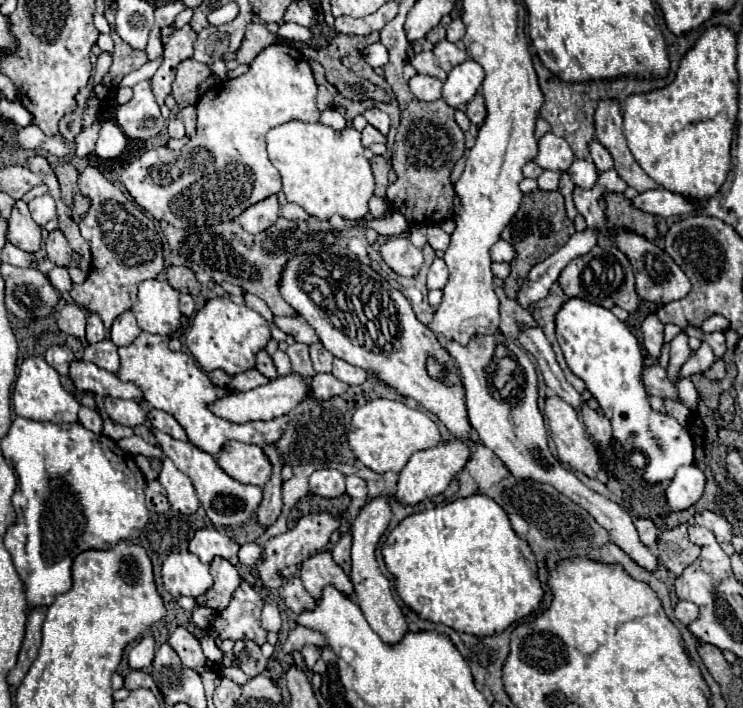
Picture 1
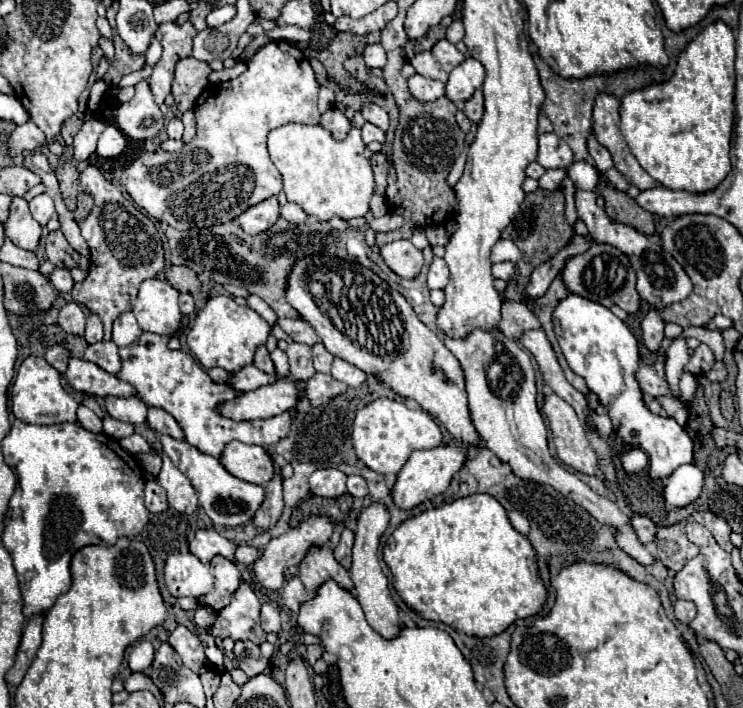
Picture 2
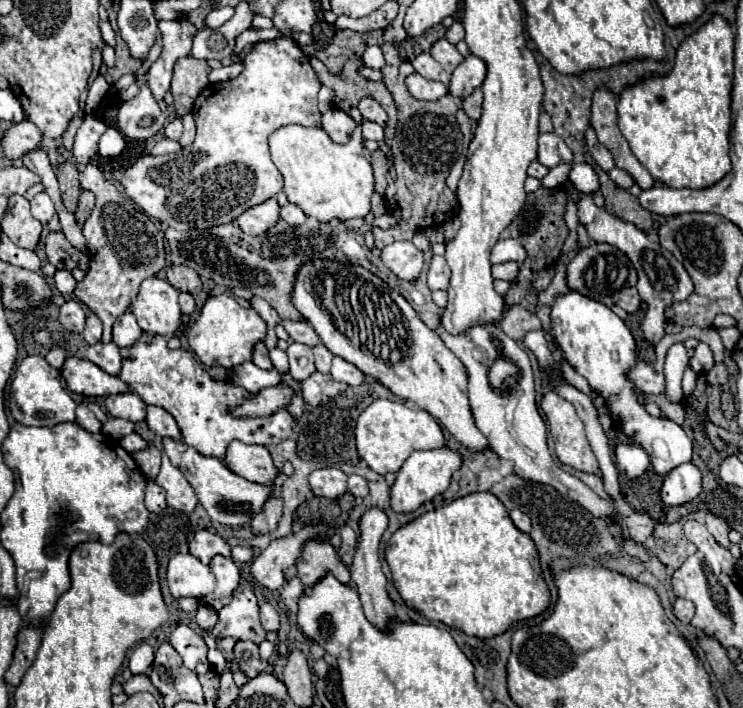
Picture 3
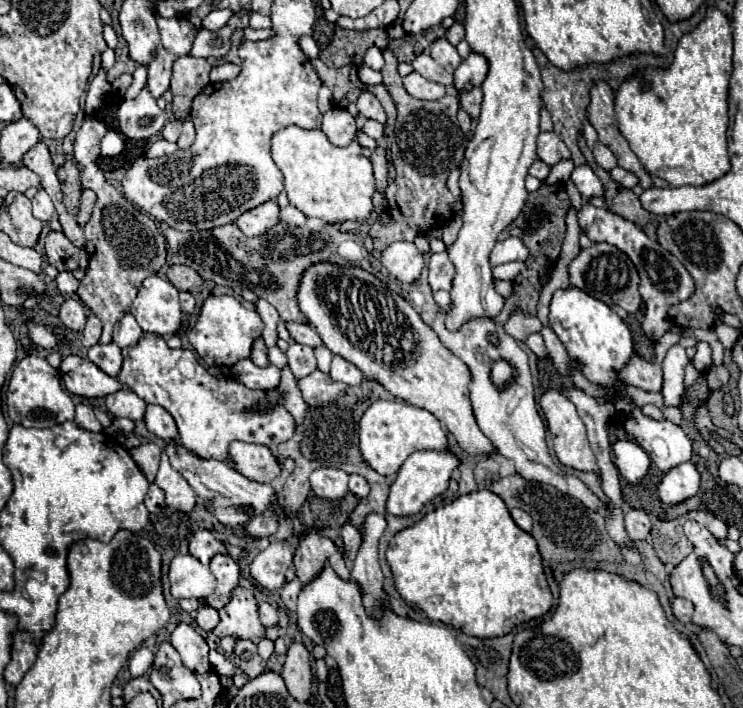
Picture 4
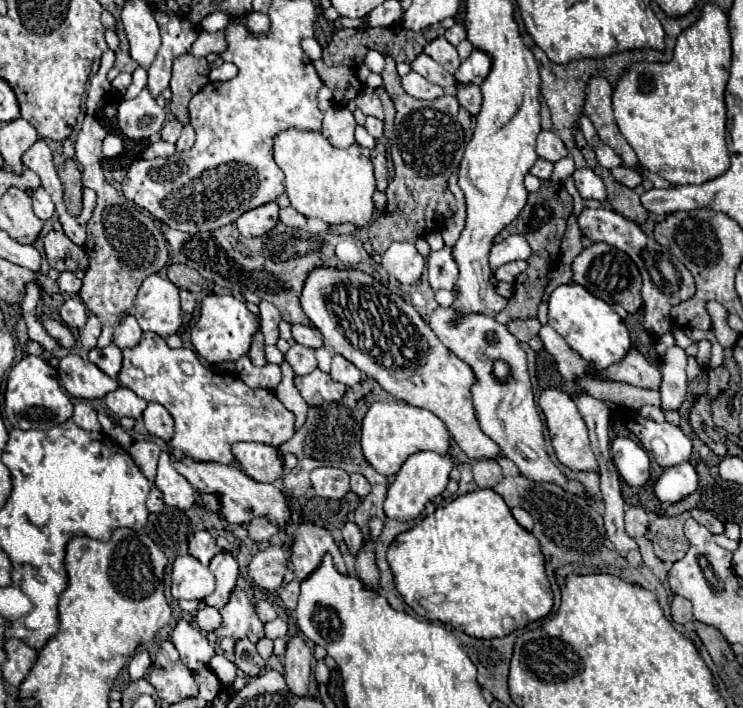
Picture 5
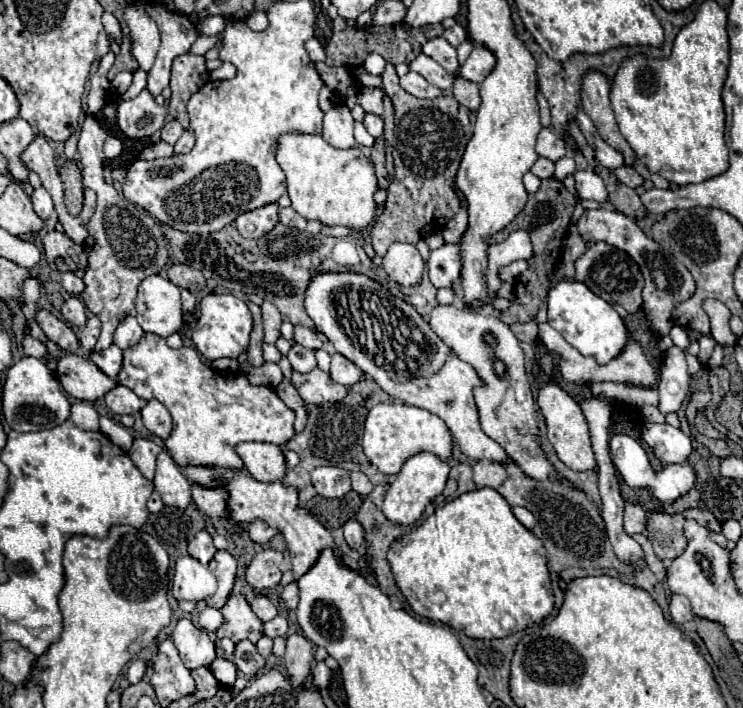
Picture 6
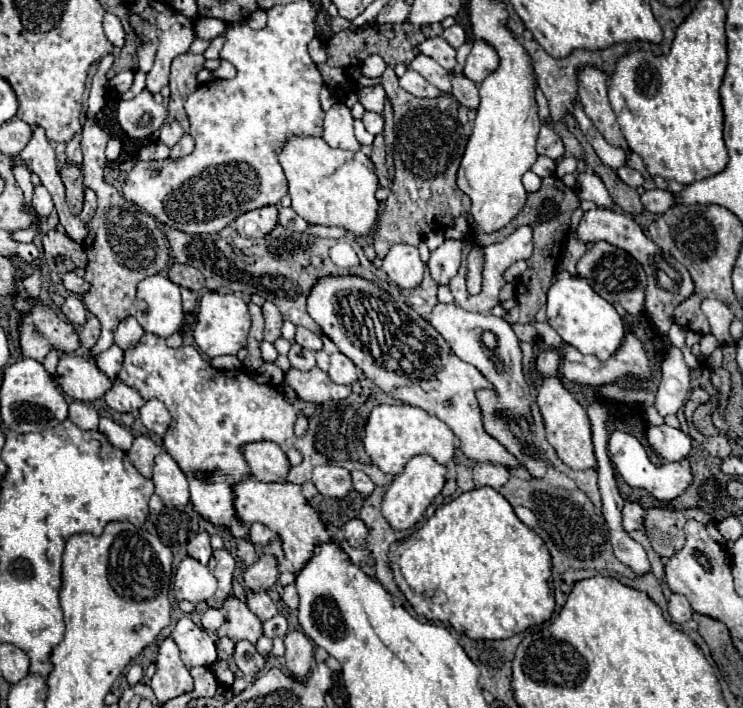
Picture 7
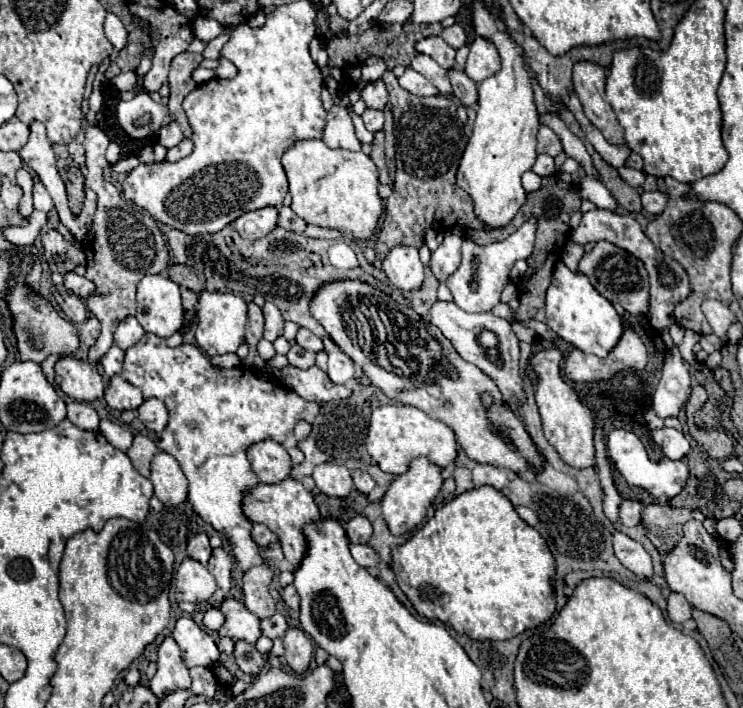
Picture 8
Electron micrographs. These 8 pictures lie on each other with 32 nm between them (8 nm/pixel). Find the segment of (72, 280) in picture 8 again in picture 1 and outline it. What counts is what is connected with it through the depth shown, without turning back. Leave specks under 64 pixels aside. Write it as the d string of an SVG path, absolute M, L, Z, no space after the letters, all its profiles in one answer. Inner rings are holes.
M54 266L50 272L48 272L48 280L52 282L52 286L60 292L68 292L72 282L70 282L70 276L68 276L68 268L62 268L62 266Z

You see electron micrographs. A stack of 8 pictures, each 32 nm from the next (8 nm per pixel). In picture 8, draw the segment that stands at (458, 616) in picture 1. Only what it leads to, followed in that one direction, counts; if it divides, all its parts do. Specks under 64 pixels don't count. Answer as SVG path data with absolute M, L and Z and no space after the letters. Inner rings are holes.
M492 486L472 488L456 496L452 502L441 505L434 518L414 532L412 538L392 548L390 566L396 574L398 586L408 594L408 600L420 616L424 614L426 618L450 624L458 634L466 634L472 640L508 640L524 630L548 622L556 610L556 596L552 588L554 560L544 544L544 538L522 522L510 500ZM434 594L440 594L440 602L430 602Z

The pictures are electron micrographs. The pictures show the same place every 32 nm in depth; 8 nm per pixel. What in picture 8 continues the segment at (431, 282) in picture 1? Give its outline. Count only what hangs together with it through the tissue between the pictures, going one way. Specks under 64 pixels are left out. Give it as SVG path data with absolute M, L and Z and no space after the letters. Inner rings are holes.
M446 232L444 242L438 246L436 252L432 252L430 270L440 282L446 282L448 276L452 276L458 270L458 266L460 266L460 244L462 244L462 238Z

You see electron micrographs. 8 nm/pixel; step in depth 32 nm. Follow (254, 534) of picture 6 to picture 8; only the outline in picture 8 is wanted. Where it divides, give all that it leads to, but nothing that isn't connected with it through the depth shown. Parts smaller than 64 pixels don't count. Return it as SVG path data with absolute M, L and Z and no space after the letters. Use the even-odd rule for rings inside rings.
M254 524L254 526L252 526L252 540L254 540L260 548L266 548L268 544L278 542L276 534L274 534L272 530L268 530L266 526L260 526L260 524Z

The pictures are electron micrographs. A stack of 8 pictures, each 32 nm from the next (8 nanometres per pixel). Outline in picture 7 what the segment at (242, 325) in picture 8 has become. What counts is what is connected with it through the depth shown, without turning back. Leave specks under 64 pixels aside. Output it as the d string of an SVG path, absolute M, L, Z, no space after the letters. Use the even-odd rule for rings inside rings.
M206 292L200 300L200 316L194 330L194 342L202 354L206 354L210 360L218 356L236 356L240 348L246 348L248 344L248 330L250 330L250 312L242 298L234 294L216 294Z

